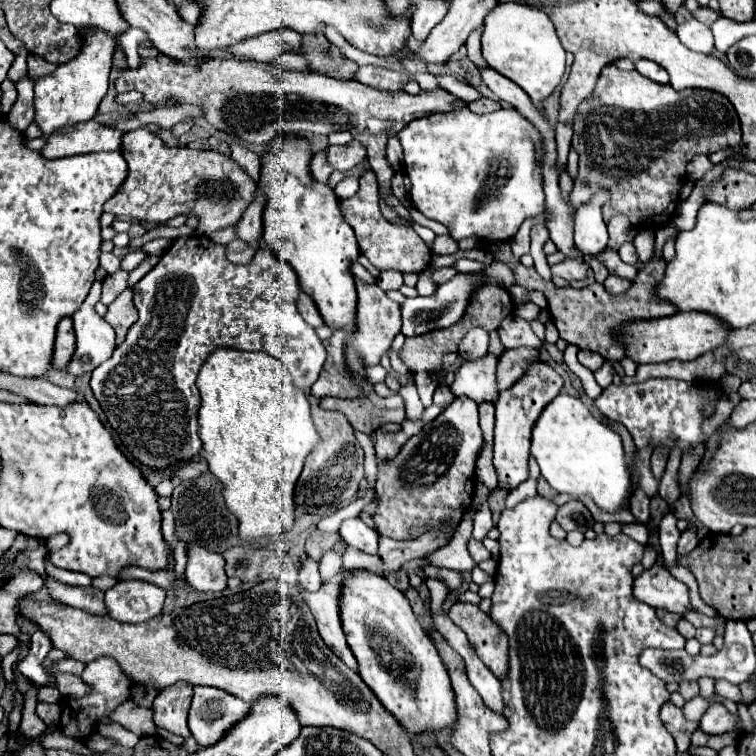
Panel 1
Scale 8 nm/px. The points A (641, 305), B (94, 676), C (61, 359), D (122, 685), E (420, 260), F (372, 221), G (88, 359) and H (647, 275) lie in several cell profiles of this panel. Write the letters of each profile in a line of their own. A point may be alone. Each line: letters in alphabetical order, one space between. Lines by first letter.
A H
B D
C
E F
G

